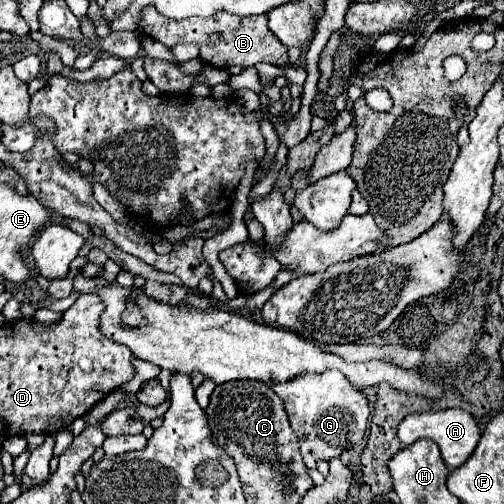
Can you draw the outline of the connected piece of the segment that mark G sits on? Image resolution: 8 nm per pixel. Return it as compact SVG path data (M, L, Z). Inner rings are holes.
M325 371L318 376L300 374L290 382L272 386L272 390L284 400L292 430L300 440L300 454L308 468L314 468L318 460L340 456L344 450L352 448L364 438L370 414L368 400L338 371Z

